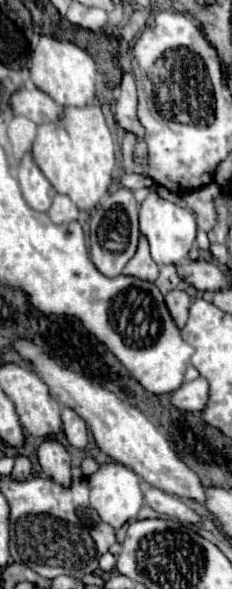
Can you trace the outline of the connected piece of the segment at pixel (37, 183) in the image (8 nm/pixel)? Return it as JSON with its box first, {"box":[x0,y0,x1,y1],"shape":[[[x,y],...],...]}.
{"box":[17,153,55,213],"shape":[[[25,153],[17,169],[17,177],[19,177],[19,187],[21,187],[21,193],[27,205],[31,209],[37,209],[39,213],[47,213],[49,205],[53,203],[55,189],[45,179],[45,175],[39,171],[39,167],[33,163],[31,153]]]}

